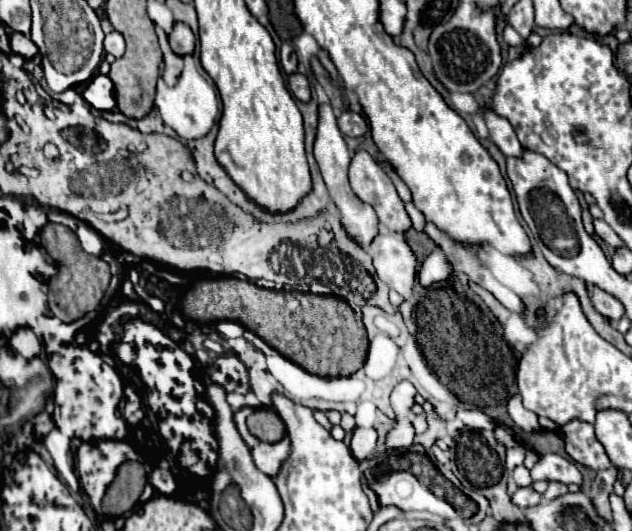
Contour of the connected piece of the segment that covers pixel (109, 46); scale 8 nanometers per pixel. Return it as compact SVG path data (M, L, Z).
M112 31L104 39L104 49L106 49L106 53L112 53L114 57L122 57L124 55L124 37L118 31Z

